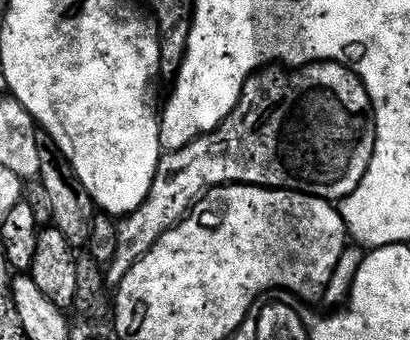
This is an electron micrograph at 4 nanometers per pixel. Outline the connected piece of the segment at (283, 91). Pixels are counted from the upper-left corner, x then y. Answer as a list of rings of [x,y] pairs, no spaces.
[[[322,62],[304,64],[301,68],[266,66],[254,72],[241,91],[239,102],[231,114],[213,132],[195,138],[177,152],[165,152],[155,170],[155,182],[143,202],[131,215],[117,220],[115,258],[104,269],[106,285],[120,284],[131,266],[155,246],[158,238],[185,219],[194,204],[209,191],[222,184],[254,184],[257,188],[279,188],[290,192],[306,192],[330,202],[340,202],[363,182],[375,154],[377,127],[373,121],[373,103],[363,82],[342,64]]]

